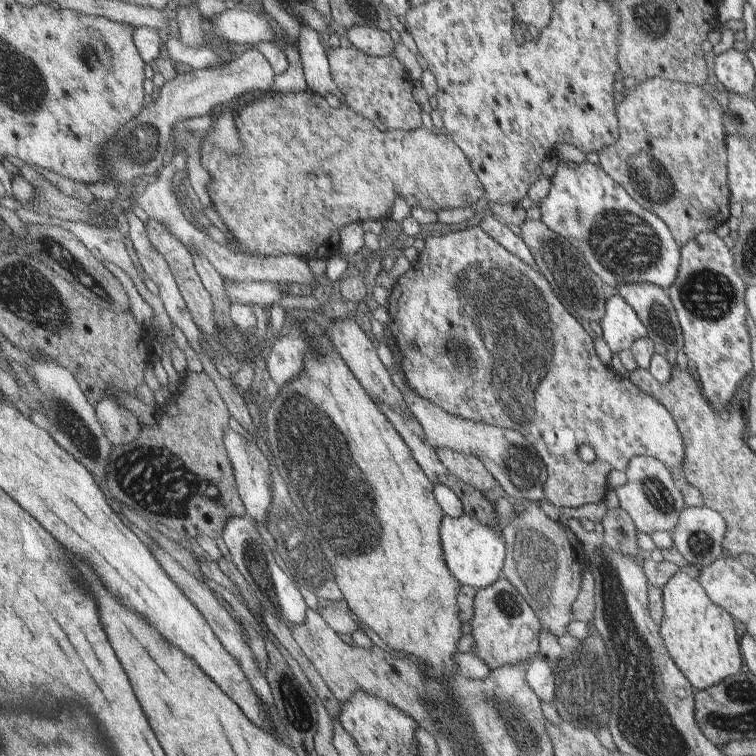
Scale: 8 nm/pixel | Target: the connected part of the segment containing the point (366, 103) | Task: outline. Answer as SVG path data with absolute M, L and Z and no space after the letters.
M338 46L326 52L328 69L333 82L343 96L343 102L356 115L373 125L379 122L387 130L414 130L421 128L421 109L411 96L413 88L409 74L401 68L401 63L393 56L372 57L355 47Z

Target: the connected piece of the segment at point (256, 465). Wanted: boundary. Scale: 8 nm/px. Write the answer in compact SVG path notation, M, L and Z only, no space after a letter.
M228 426L223 429L222 441L223 448L226 450L227 458L230 460L232 466L232 475L240 501L244 506L245 515L264 525L265 514L270 511L269 507L271 505L271 494L269 490L267 490L270 481L268 476L268 463L265 460L265 456L257 448L255 443L248 441Z

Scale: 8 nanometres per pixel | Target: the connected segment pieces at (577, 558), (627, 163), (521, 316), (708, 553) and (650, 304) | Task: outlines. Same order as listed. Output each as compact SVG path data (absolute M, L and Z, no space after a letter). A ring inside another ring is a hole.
M520 503L521 511L516 512L511 522L503 525L501 533L507 542L507 566L503 566L501 579L507 580L523 594L523 598L531 602L531 610L543 619L543 626L559 637L566 634L566 626L572 620L571 606L578 595L581 574L588 558L564 522L550 520L537 503L533 508L526 506L528 503Z
M649 78L648 80L640 81L637 86L631 90L624 91L624 98L617 104L615 110L615 118L618 118L618 138L613 146L605 146L597 152L599 156L599 165L603 171L610 176L611 179L617 180L619 186L626 191L631 199L645 207L653 215L657 215L659 219L673 233L673 238L677 240L679 245L686 245L691 238L696 238L699 233L711 231L715 226L719 226L721 222L725 223L727 218L727 210L719 208L719 200L727 202L727 182L725 182L725 146L723 146L723 126L721 126L721 100L715 100L709 92L703 94L703 88L690 84L689 82L678 82L667 78Z
M478 226L438 227L434 230L433 236L425 238L423 250L413 256L409 268L391 285L388 297L387 324L392 338L403 354L402 364L407 366L405 378L408 379L411 390L425 396L443 412L452 416L517 430L525 441L535 448L536 454L545 465L547 476L543 486L541 485L543 499L555 507L579 508L583 504L602 502L607 492L607 474L611 470L624 472L629 460L636 455L657 459L658 462L663 462L677 471L683 466L683 458L686 457L685 444L681 441L677 426L669 412L655 398L651 398L649 394L631 384L629 378L623 378L623 374L615 374L609 363L599 358L599 346L595 346L596 335L589 329L587 323L575 318L566 310L553 288L547 283L547 278L536 270L536 266L527 266L525 262L511 255ZM581 445L587 445L593 450L595 459L592 463L586 464L579 458L578 449Z
M707 506L683 510L682 514L679 514L678 526L675 526L675 531L671 532L675 550L681 554L688 564L696 568L710 565L721 556L721 542L726 536L725 526L727 524L725 522L726 520L722 518L719 512L713 512Z
M625 283L614 290L645 326L647 337L667 351L683 348L682 333L671 302L663 288L650 283Z

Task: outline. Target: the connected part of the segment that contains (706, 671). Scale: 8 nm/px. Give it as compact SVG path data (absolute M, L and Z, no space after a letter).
M677 571L671 576L671 582L667 581L667 590L663 590L663 618L658 631L675 666L686 675L694 690L709 689L737 674L744 665L729 615L713 603L699 582L685 573Z

